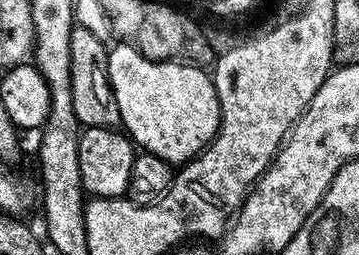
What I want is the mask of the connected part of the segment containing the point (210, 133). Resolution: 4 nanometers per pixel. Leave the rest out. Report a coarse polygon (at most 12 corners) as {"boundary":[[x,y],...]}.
{"boundary":[[109,49],[121,127],[171,166],[218,130],[213,79]]}

